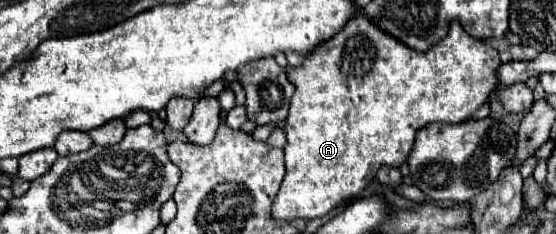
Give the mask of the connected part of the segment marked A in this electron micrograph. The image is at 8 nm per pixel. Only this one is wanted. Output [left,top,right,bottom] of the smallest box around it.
[272,16,500,218]

